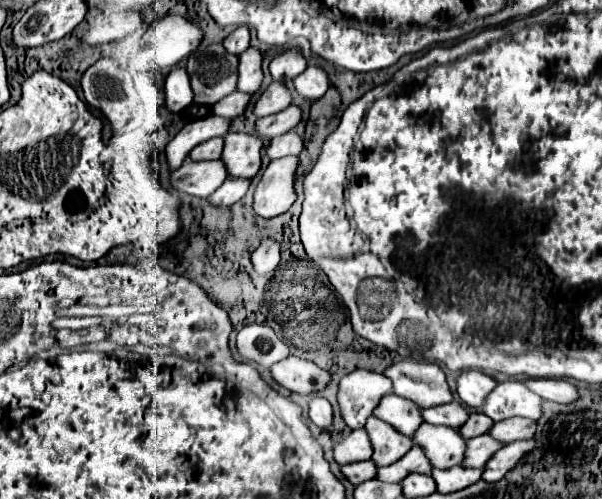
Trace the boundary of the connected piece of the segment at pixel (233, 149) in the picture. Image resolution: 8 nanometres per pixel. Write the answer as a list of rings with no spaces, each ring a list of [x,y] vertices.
[[[227,134],[221,162],[229,178],[253,178],[261,166],[263,142],[251,134]]]

